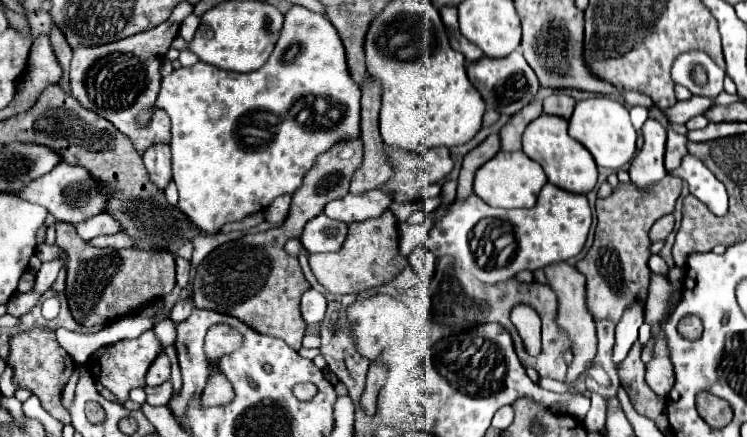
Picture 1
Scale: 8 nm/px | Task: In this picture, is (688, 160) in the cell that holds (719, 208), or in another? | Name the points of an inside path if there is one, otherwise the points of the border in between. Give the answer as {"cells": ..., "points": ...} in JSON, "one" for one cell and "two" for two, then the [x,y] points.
{"cells":"one","points":[[708,192],[701,175]]}

